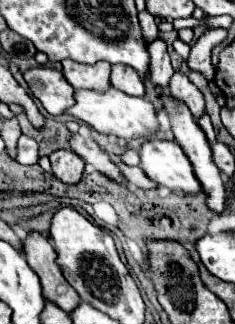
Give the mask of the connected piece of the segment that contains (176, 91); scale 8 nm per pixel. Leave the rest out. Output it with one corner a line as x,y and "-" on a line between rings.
175,71
171,81
169,81
169,93
177,99
181,99
183,103
189,105
191,113
195,115
195,119
199,119
205,111
205,101
203,101
203,93
189,81
187,75
183,75
181,71

